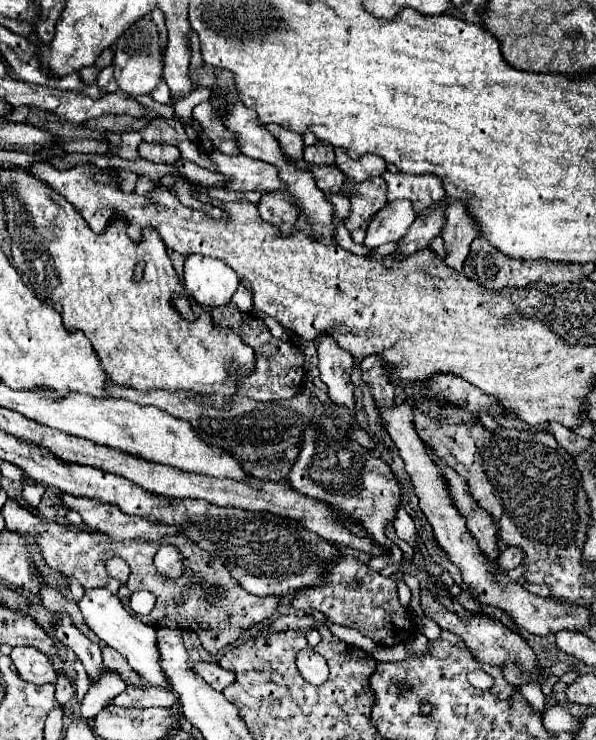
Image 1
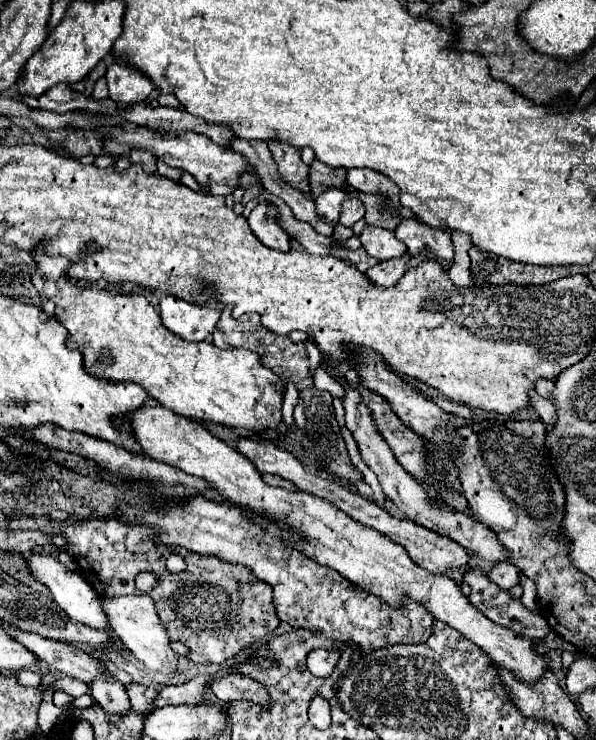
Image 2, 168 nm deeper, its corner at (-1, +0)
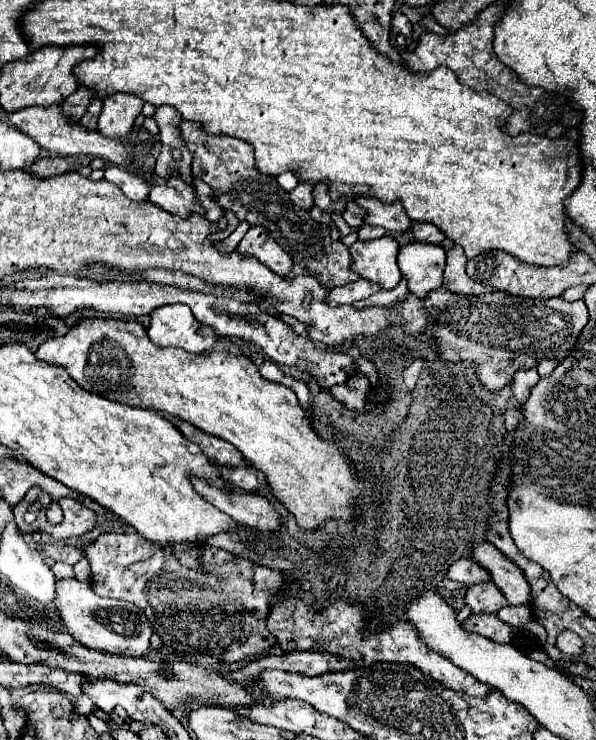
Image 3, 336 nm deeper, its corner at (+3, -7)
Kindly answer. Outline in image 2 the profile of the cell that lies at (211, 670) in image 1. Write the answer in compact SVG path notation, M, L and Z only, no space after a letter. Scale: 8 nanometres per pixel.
M228 673L228 677L214 677L210 691L220 701L234 701L234 699L248 699L258 705L268 705L268 693L264 685L258 681L242 675L242 673Z

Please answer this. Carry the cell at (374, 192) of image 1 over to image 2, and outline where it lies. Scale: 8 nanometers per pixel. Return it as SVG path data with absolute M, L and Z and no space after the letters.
M348 197L344 203L342 203L342 213L340 213L340 223L346 225L346 227L352 227L358 219L364 217L364 205L360 199L354 199L354 197Z

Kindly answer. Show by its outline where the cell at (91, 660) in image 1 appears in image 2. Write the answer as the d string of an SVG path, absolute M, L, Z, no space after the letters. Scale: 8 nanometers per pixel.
M96 677L90 685L90 695L108 711L124 715L130 709L130 701L124 685L114 677Z

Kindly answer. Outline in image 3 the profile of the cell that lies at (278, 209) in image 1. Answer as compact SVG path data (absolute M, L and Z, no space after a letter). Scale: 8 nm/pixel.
M250 228L236 250L240 250L242 256L256 258L278 276L288 276L292 270L292 258L276 244L276 240L270 236L266 228Z

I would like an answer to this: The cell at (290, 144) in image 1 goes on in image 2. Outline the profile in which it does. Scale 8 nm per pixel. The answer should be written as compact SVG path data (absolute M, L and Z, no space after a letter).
M268 141L268 147L278 165L278 173L284 177L284 181L300 189L302 193L308 193L308 187L310 187L308 165L302 161L300 149L292 149L290 145L284 145L284 141Z

